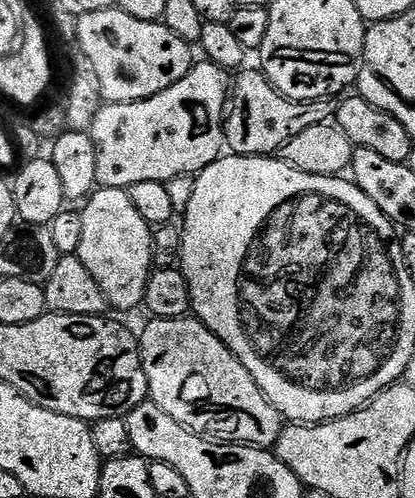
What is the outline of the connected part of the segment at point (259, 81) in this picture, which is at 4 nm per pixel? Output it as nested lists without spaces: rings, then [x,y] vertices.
[[[257,68],[249,69],[233,78],[228,108],[224,114],[224,141],[231,154],[243,157],[277,154],[289,137],[300,135],[300,131],[308,127],[327,124],[338,112],[338,101],[334,99],[290,101],[283,97],[265,73]]]

